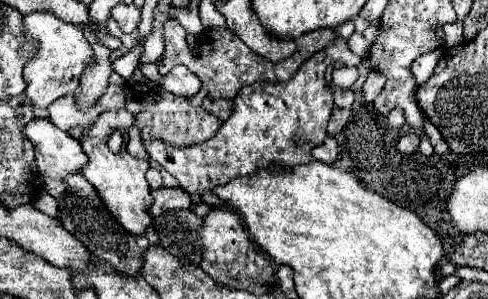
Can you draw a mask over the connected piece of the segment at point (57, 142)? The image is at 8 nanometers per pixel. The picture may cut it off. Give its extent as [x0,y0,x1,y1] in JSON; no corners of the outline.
[24,118,88,180]

